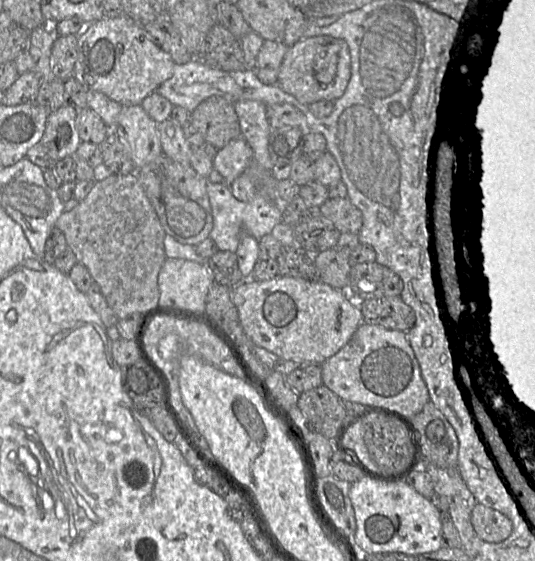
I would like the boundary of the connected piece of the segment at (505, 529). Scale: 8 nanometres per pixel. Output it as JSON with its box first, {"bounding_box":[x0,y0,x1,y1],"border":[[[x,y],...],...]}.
{"bounding_box":[471,504,512,542],"border":[[[482,504],[474,506],[471,513],[471,523],[483,542],[502,542],[512,532],[512,522],[508,517]]]}

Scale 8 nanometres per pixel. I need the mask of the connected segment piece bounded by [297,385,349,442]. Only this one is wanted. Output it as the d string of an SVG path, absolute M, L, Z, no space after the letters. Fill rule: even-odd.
M325 385L300 393L297 406L317 432L332 442L349 418L342 399Z

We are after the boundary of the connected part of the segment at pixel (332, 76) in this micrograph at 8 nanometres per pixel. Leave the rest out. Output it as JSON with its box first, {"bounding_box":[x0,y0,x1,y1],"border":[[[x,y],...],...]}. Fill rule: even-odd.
{"bounding_box":[277,36,351,105],"border":[[[331,36],[302,38],[290,46],[282,61],[277,84],[304,105],[341,97],[351,77],[351,58],[347,43]]]}

